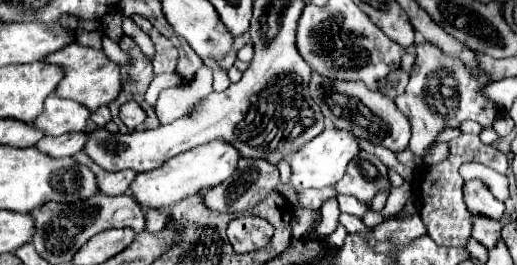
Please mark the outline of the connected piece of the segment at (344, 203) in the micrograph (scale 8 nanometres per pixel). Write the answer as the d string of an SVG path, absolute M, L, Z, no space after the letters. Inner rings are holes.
M339 195L337 203L339 203L339 211L345 211L349 215L363 217L363 213L367 211L367 205L363 205L359 199L353 199L353 197L347 197L347 195Z

